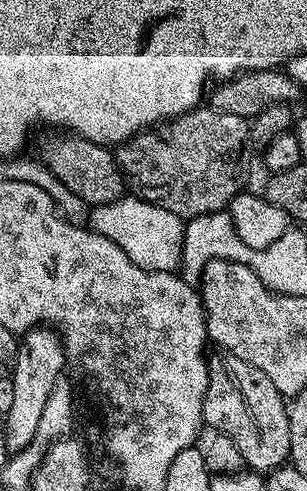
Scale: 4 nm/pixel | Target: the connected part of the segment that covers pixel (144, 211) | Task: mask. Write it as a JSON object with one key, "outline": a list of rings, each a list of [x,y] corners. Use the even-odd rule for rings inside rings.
{"outline":[[[124,195],[108,205],[96,205],[90,210],[90,228],[103,237],[107,237],[137,267],[145,271],[158,273],[175,273],[182,266],[182,241],[184,218],[178,217],[165,207],[157,207],[153,203],[143,201],[134,195]]]}

